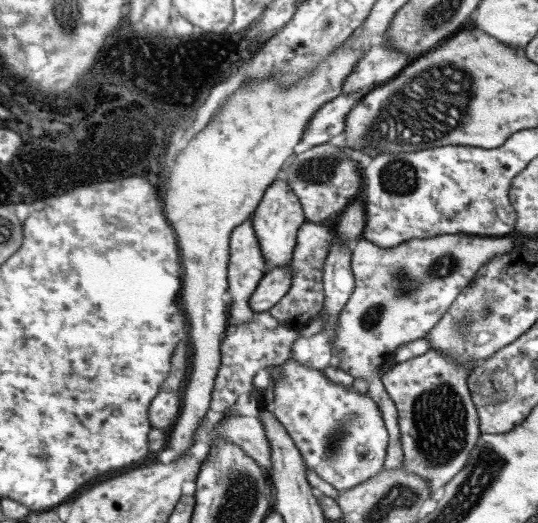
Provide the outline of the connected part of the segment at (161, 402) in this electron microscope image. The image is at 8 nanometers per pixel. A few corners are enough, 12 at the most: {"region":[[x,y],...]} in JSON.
{"region":[[160,390],[147,407],[154,429],[169,429],[180,392]]}

